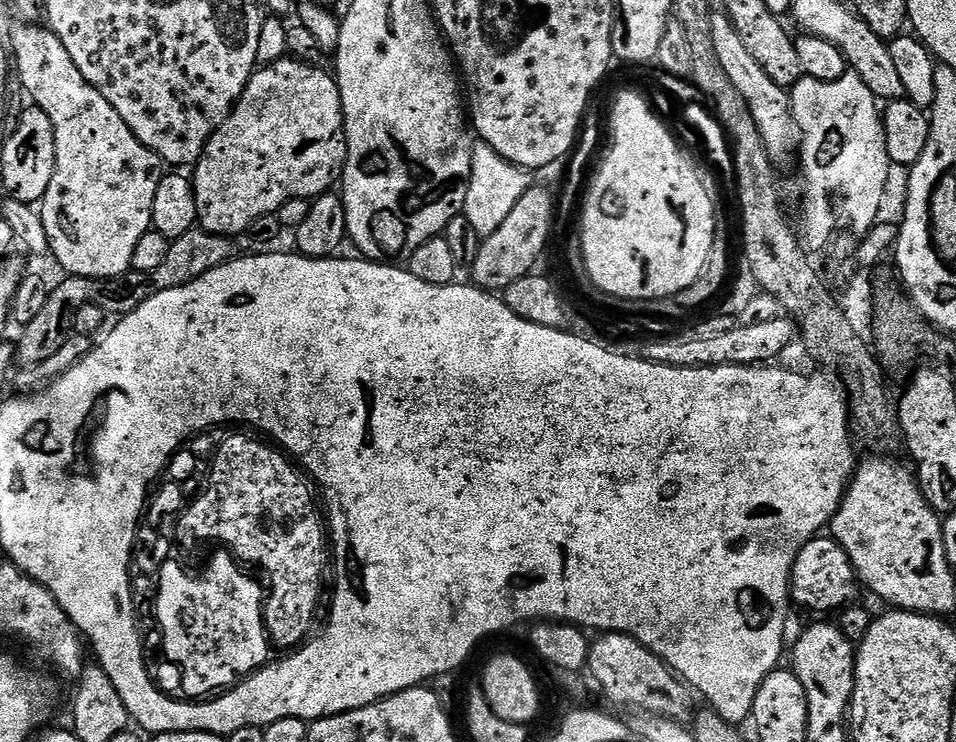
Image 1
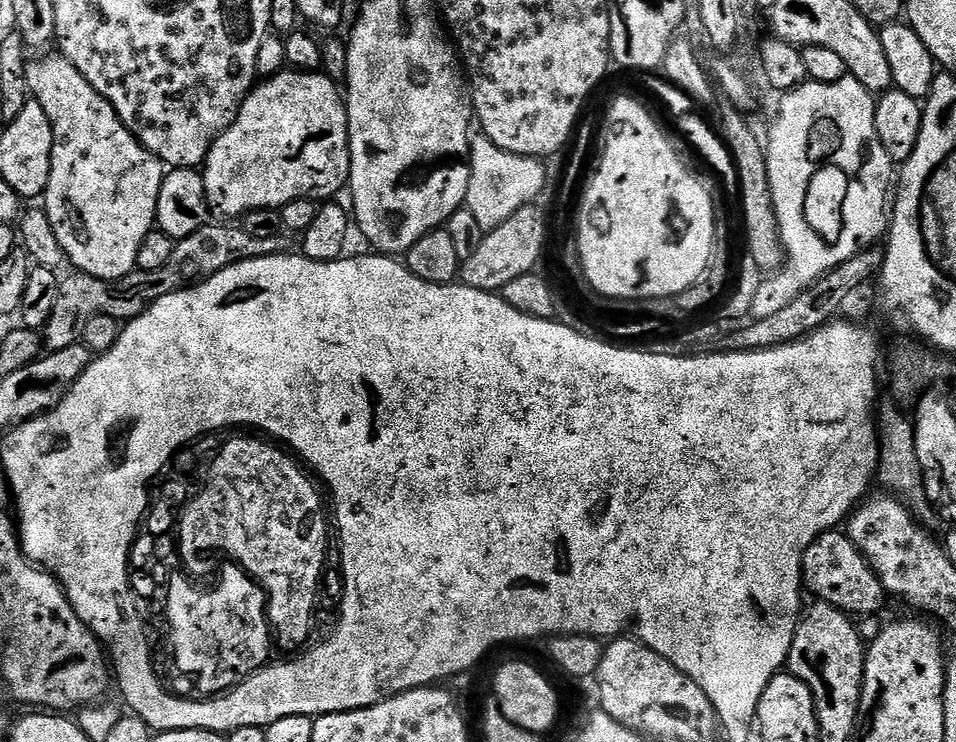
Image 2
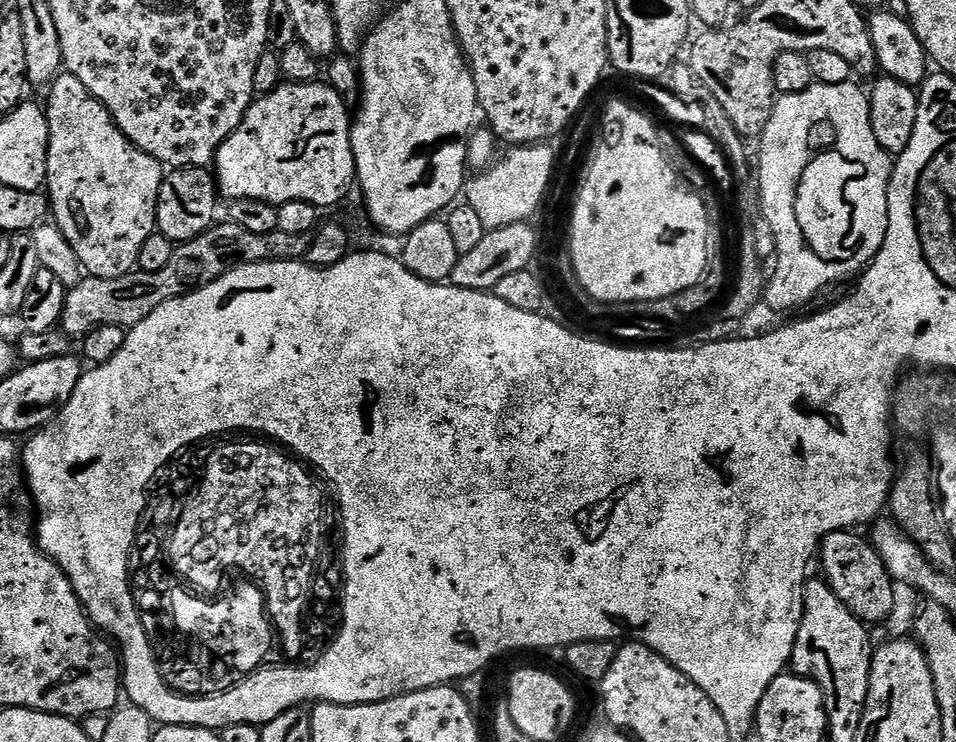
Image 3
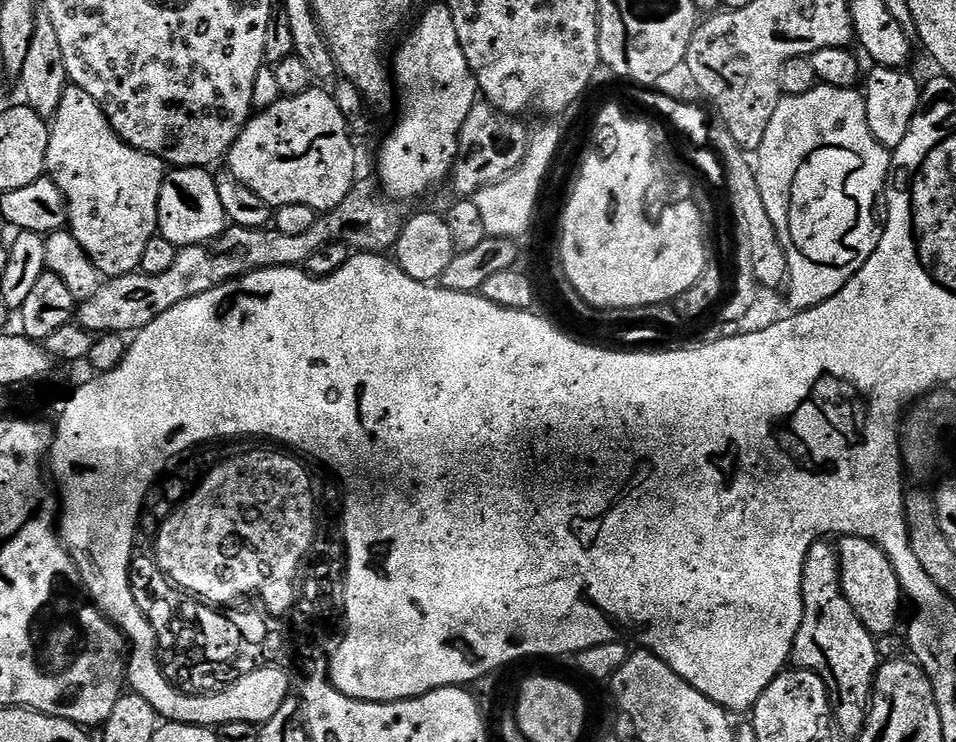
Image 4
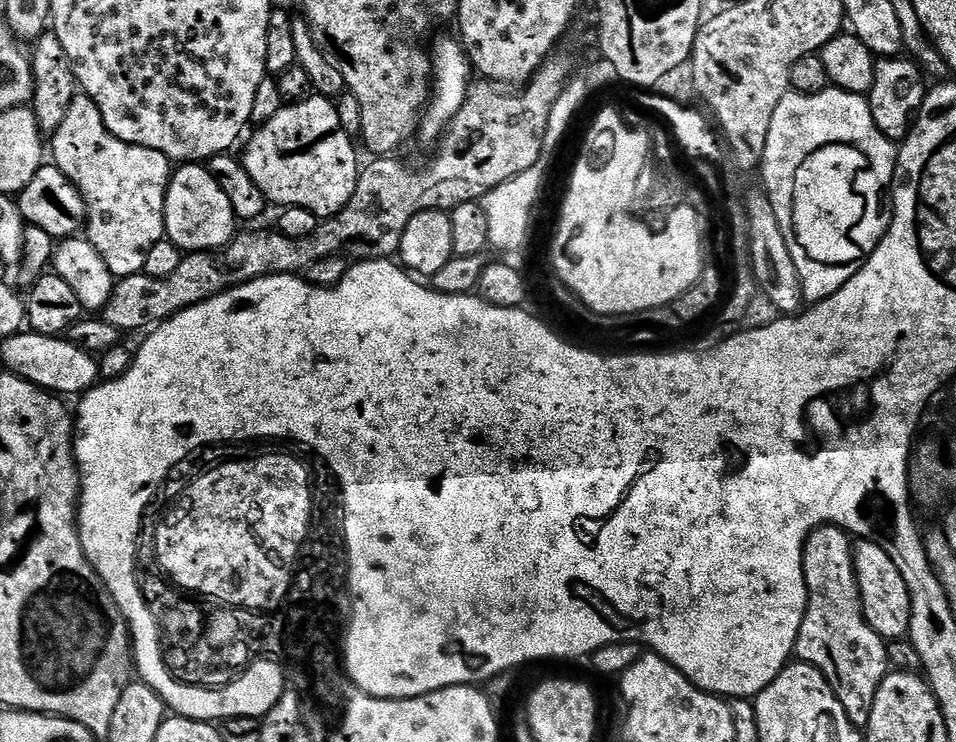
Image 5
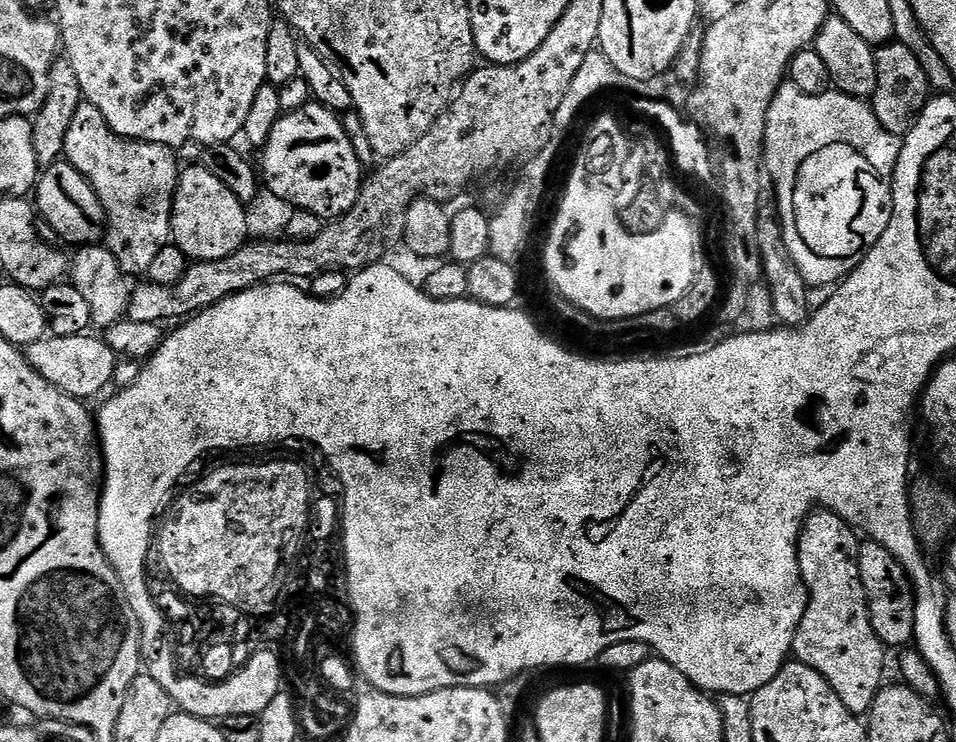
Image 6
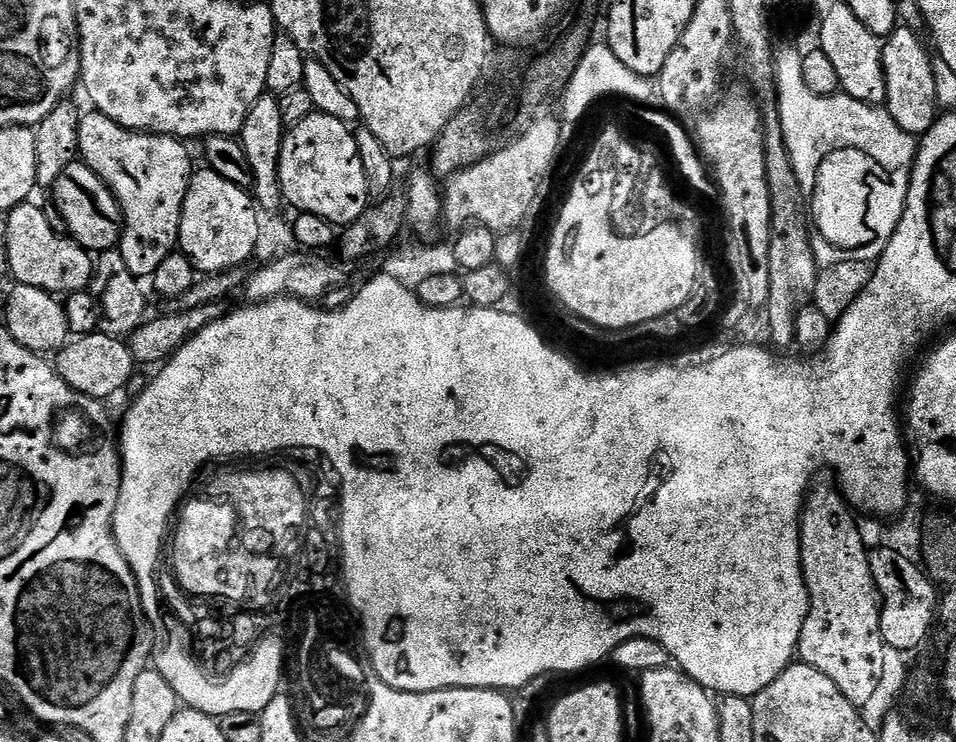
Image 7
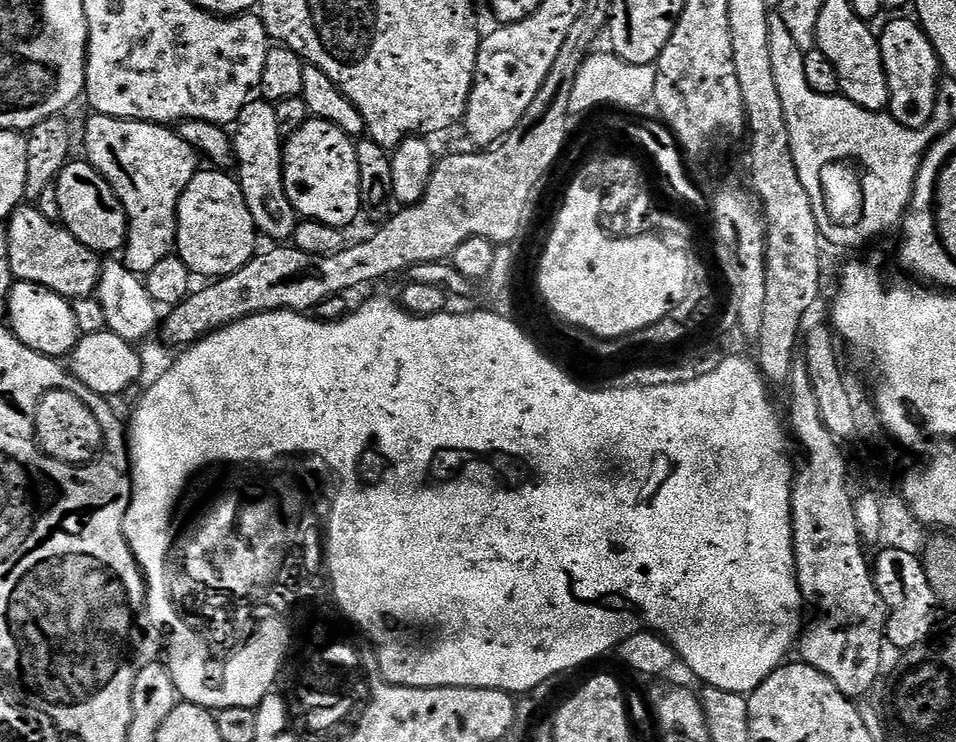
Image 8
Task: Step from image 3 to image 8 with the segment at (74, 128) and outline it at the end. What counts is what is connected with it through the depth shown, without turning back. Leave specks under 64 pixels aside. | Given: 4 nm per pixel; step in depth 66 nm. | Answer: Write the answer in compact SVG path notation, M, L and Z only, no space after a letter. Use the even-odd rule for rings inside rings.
M99 114L91 115L90 118L84 134L84 148L88 151L88 156L86 156L87 163L91 164L97 172L103 174L106 178L106 182L114 190L114 194L122 202L124 213L128 216L128 242L122 252L122 263L124 263L130 271L136 273L137 276L141 278L147 277L148 272L154 270L154 266L158 266L158 262L162 262L162 258L173 255L176 247L177 209L180 206L180 199L186 190L186 186L190 186L190 182L194 179L198 171L198 165L196 165L198 153L195 148L191 148L175 131L169 130L167 127L159 124L147 124L144 120L120 120L116 116L101 116Z

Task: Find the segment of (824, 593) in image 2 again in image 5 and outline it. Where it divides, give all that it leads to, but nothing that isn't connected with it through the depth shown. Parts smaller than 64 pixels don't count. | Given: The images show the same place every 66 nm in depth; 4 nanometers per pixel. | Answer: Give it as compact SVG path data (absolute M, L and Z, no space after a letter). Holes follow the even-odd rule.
M857 539L852 549L856 581L860 591L860 601L864 607L866 622L885 642L904 640L910 626L910 590L906 590L906 581L898 566L886 555L886 550L869 540Z

